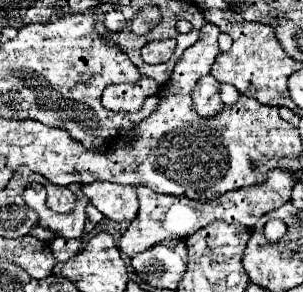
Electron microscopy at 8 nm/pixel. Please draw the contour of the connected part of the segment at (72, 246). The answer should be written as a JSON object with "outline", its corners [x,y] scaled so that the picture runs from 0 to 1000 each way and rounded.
{"outline":[[[178,815],[165,829],[172,842],[172,870],[191,897],[211,897],[224,890],[231,877],[257,870],[271,849],[277,849],[277,822],[271,815],[251,815],[251,822],[218,822],[218,815]]]}

